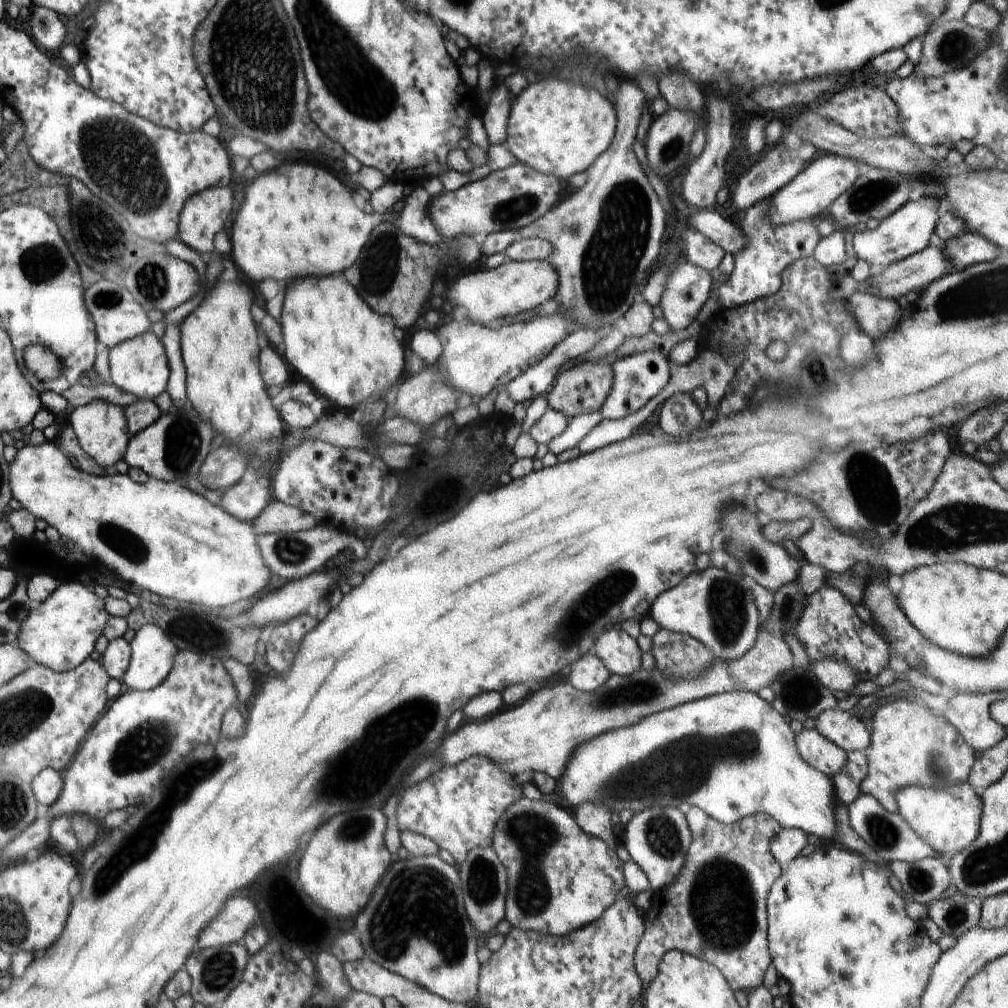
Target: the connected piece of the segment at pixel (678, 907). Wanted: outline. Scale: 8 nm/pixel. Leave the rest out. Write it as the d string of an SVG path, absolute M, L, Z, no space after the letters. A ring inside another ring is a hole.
M693 806L685 818L692 834L686 861L676 882L655 892L650 907L643 912L646 930L635 950L636 972L644 988L648 988L656 978L663 954L676 949L715 966L733 991L742 990L748 994L763 984L764 973L772 964L767 937L767 898L783 871L772 857L770 842L772 836L782 828L774 818L764 813L752 814L732 825L724 825L710 818L704 810Z

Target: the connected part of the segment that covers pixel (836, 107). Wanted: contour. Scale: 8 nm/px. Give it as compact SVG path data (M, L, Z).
M870 84L836 94L836 100L832 98L832 102L828 102L824 108L820 108L819 114L823 114L824 119L842 126L842 128L860 136L860 138L900 137L900 120L898 120L896 104L892 102L892 98L886 95L885 91L881 92Z

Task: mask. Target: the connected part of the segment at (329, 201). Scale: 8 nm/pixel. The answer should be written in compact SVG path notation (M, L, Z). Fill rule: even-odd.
M286 162L266 174L256 175L246 190L242 209L232 220L229 233L232 241L231 256L245 278L260 282L273 278L276 282L300 276L329 276L350 268L362 246L366 244L372 228L383 222L380 214L366 214L356 206L353 193L328 170L310 162Z

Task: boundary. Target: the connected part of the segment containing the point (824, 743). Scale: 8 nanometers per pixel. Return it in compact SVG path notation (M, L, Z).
M803 728L795 734L795 738L800 758L804 758L804 762L814 766L822 774L832 779L840 770L844 770L848 754L834 742L824 738L818 730Z

